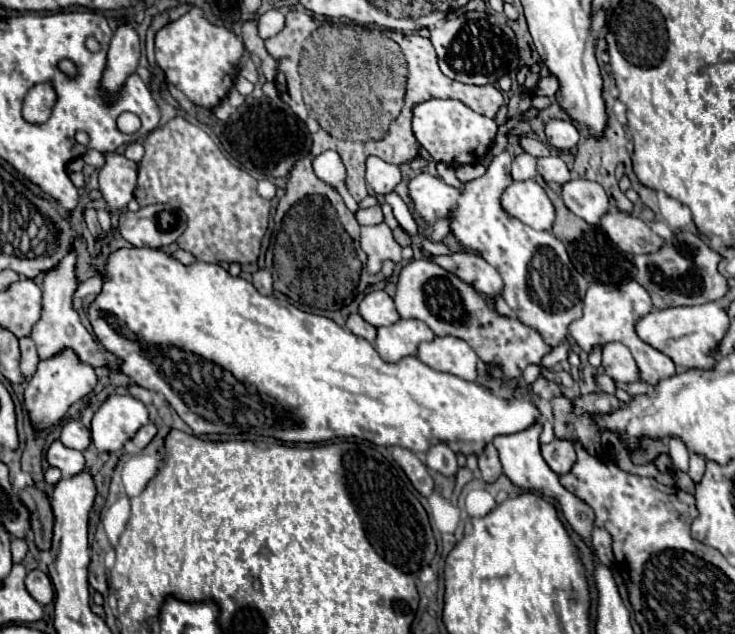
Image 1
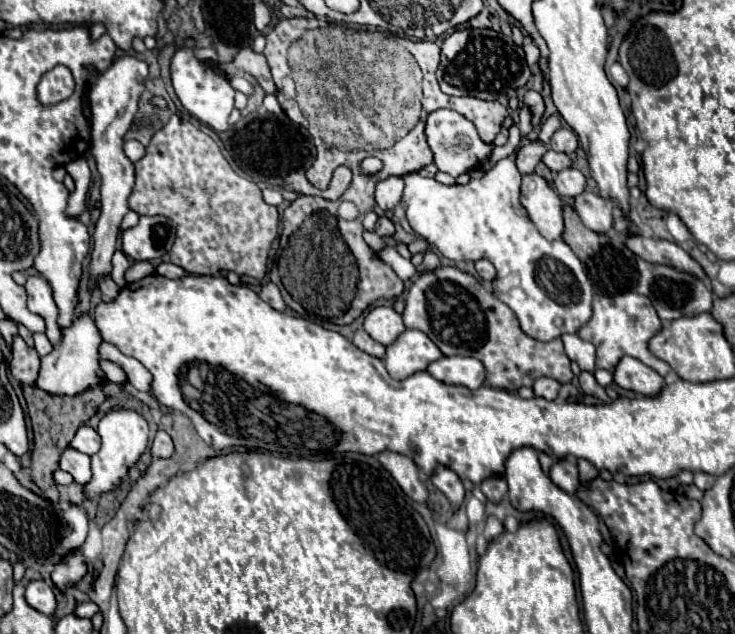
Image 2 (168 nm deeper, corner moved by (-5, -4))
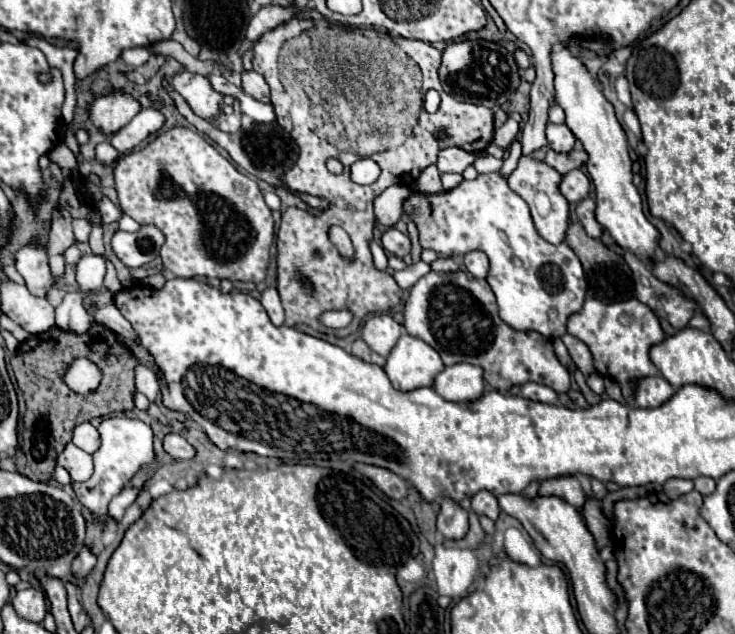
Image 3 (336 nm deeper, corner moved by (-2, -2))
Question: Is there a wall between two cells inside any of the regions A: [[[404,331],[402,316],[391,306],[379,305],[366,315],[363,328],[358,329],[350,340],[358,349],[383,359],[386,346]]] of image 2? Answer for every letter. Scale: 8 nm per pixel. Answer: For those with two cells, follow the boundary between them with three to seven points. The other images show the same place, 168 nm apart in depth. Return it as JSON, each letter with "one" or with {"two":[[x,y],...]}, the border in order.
{"A":{"two":[[362,328],[374,338],[385,346]]}}

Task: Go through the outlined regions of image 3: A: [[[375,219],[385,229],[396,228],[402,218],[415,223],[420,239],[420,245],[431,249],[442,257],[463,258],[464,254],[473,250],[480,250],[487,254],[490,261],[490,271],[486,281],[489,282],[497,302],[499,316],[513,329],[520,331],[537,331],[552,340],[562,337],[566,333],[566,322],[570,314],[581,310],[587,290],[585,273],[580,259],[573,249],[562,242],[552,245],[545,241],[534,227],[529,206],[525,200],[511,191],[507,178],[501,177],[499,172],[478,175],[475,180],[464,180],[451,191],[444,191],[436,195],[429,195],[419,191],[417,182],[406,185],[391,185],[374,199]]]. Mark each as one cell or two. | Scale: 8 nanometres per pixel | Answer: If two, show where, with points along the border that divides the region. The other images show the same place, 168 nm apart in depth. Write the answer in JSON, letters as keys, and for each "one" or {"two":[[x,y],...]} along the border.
{"A":{"two":[[410,186],[411,193],[403,206],[403,214],[405,216]]}}

